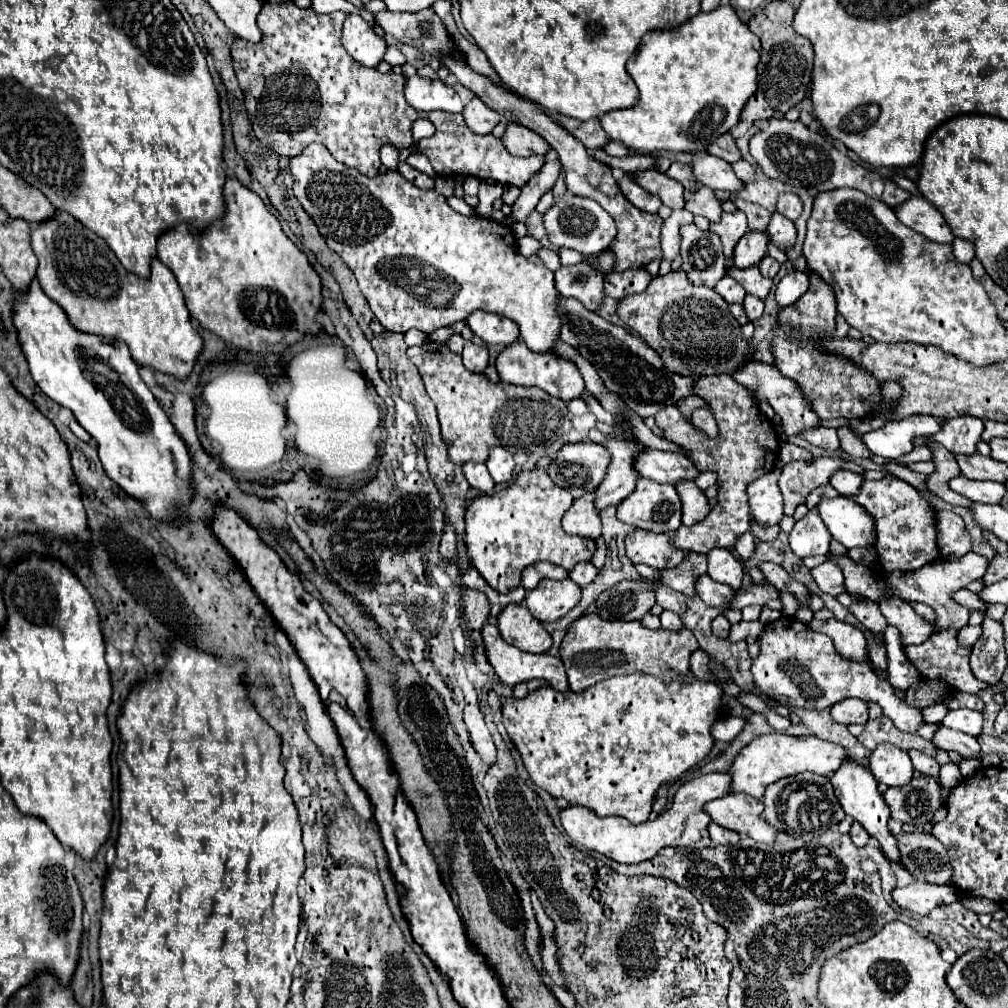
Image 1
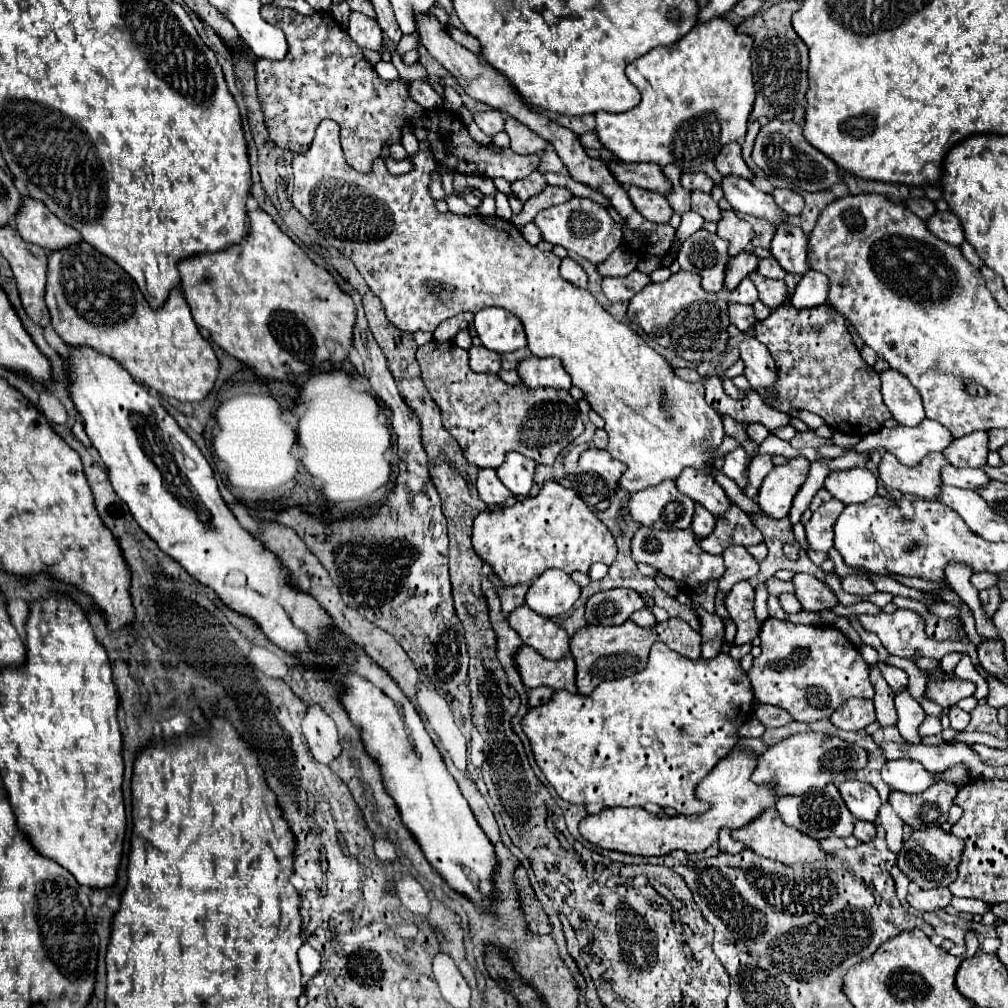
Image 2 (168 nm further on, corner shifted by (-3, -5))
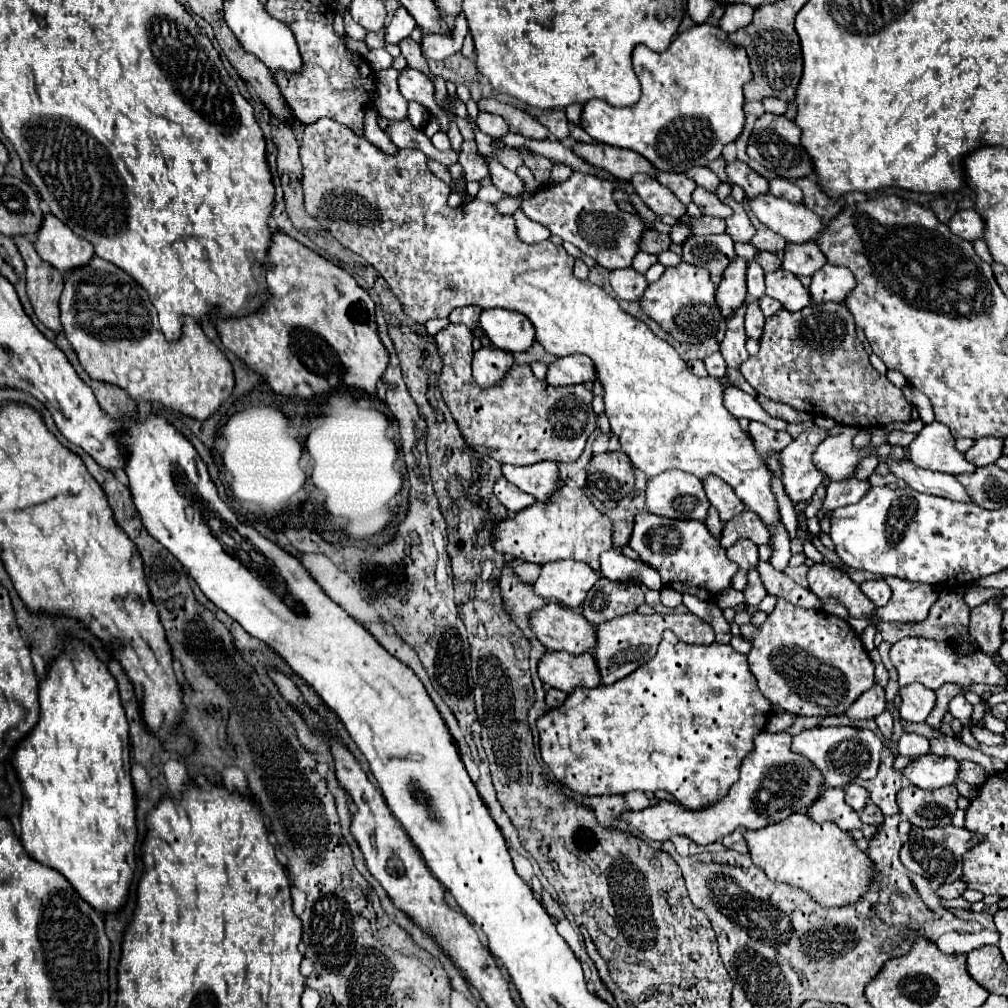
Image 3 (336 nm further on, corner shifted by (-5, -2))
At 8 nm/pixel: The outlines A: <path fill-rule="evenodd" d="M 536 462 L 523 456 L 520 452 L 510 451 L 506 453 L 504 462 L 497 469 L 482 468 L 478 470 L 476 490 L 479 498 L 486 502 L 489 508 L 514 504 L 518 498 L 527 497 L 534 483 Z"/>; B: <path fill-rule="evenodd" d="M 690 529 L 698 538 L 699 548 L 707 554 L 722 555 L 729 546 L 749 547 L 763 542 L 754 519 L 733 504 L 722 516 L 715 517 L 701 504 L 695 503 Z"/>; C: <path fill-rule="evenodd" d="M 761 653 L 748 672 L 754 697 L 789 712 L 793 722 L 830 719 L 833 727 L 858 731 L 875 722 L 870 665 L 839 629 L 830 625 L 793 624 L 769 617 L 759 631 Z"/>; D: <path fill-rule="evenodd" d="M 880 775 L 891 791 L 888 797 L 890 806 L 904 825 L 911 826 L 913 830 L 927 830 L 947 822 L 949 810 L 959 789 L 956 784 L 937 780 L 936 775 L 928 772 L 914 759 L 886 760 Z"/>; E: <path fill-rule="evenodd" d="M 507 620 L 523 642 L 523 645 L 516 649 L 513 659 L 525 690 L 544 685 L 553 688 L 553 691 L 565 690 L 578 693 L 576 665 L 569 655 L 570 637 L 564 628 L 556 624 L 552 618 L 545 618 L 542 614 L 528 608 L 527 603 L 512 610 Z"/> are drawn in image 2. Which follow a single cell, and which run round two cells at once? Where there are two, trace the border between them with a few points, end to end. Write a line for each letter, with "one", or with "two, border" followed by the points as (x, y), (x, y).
A: two, border (496, 469), (495, 473), (498, 479), (518, 497)
B: two, border (717, 517), (713, 529), (698, 539)
C: two, border (871, 700), (863, 697), (850, 697), (831, 713), (830, 718)
D: two, border (936, 779), (929, 787), (918, 793), (897, 790), (891, 792)
E: two, border (523, 645), (530, 645), (548, 659), (559, 659), (568, 654)

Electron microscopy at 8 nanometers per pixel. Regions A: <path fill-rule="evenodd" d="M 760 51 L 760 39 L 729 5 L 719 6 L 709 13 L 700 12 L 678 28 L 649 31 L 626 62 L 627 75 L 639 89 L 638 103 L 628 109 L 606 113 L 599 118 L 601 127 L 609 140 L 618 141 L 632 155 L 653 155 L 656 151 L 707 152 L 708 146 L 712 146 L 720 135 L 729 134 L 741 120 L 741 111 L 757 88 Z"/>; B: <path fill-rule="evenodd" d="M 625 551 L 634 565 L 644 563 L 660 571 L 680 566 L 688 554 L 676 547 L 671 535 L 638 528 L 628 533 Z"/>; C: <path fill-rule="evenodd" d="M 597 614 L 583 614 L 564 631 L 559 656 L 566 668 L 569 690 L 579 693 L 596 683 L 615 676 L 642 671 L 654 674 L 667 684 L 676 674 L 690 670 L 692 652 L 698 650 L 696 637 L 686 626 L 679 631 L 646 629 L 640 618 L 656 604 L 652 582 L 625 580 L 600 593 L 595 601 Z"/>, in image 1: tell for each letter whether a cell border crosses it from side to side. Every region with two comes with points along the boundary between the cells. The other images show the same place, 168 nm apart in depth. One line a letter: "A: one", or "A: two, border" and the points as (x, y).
A: one
B: one
C: two, border (596, 614), (607, 620), (638, 620)

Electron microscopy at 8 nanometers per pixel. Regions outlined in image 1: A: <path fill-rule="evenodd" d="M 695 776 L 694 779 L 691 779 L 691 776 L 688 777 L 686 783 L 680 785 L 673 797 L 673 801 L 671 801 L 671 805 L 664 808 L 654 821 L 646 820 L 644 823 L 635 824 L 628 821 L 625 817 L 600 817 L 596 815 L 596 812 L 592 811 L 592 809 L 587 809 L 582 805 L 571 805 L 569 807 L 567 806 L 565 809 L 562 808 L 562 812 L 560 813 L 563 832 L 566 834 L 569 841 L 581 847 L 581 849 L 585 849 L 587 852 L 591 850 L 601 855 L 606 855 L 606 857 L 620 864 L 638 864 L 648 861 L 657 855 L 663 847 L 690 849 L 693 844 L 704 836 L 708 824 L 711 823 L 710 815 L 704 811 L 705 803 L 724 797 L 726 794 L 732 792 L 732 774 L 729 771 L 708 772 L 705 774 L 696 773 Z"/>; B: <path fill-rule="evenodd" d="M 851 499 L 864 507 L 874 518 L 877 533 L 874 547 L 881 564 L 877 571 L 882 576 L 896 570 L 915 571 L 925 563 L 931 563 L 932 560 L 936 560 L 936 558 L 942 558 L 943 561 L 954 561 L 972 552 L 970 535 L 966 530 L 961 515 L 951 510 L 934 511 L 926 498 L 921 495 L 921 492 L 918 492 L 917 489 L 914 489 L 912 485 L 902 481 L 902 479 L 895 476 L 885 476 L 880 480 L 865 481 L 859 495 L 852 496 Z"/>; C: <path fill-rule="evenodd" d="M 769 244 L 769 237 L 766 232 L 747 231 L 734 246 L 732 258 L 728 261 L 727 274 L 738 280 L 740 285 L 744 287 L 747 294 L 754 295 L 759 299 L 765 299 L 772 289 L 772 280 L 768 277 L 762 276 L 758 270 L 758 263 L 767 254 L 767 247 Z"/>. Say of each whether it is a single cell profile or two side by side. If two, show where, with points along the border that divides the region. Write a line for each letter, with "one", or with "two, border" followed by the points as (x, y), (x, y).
A: one
B: two, border (937, 511), (935, 513), (936, 546), (941, 557)
C: two, border (728, 266), (731, 265), (737, 268), (745, 268), (753, 264), (757, 266)

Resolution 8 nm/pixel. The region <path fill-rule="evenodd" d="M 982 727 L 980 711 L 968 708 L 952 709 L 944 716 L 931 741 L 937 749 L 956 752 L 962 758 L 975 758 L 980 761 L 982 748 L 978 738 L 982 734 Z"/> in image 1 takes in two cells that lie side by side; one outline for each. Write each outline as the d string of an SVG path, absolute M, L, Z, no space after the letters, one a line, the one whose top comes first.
M968 708L952 709L944 716L941 726L979 738L983 727L982 713Z
M940 726L933 735L932 743L936 748L945 749L949 753L956 752L962 758L976 760L981 759L982 748L977 737Z

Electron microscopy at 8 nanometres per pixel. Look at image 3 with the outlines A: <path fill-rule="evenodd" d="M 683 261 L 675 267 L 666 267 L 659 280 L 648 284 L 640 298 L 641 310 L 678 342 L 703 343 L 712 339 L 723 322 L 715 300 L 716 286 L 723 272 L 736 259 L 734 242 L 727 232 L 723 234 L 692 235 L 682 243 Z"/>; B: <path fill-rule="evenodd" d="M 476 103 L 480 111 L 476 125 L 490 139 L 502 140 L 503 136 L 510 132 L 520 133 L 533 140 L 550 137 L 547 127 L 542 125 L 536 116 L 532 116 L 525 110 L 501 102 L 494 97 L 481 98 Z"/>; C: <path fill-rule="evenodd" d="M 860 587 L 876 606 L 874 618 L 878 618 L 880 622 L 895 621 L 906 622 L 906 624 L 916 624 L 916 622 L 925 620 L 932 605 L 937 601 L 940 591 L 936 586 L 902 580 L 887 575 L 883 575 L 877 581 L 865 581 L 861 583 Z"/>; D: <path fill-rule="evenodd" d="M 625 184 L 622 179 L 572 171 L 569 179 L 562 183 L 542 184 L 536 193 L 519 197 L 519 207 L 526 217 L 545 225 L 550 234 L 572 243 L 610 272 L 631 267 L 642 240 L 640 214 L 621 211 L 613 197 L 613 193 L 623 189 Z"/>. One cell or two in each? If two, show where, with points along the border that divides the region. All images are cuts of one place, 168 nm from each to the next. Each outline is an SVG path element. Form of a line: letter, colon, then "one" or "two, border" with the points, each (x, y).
A: two, border (683, 261), (705, 268), (709, 273), (711, 282), (715, 286)
B: two, border (480, 111), (498, 114), (510, 131)
C: two, border (882, 577), (891, 593), (885, 604), (876, 608)
D: one

